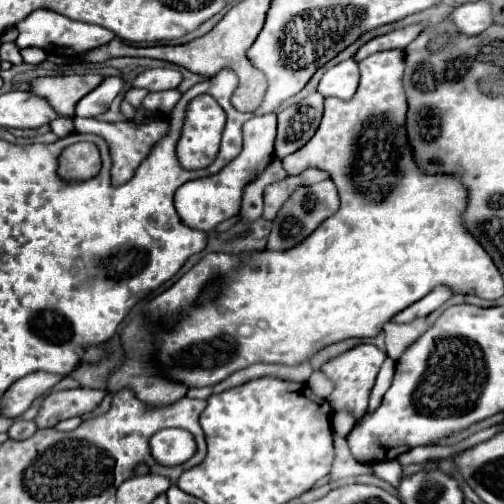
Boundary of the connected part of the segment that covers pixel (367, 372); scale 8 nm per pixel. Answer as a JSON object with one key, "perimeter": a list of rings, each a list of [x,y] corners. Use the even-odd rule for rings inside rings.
{"perimeter":[[[360,344],[344,354],[340,354],[338,358],[326,362],[322,366],[322,372],[328,376],[328,380],[334,384],[334,392],[326,398],[332,406],[334,412],[340,412],[340,410],[352,410],[352,416],[356,418],[356,422],[366,414],[366,408],[368,408],[368,396],[370,396],[370,390],[374,386],[374,380],[376,380],[376,374],[384,362],[386,354],[382,350],[378,350],[376,346],[372,344]]]}

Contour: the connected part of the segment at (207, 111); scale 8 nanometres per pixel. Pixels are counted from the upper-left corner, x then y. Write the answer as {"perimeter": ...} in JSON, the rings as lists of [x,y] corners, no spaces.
{"perimeter":[[[202,94],[200,98],[194,98],[188,104],[188,114],[184,118],[180,142],[176,144],[176,154],[178,154],[180,166],[184,166],[186,170],[196,170],[196,168],[210,166],[216,160],[222,132],[224,132],[224,110],[218,106],[218,102],[208,94]]]}

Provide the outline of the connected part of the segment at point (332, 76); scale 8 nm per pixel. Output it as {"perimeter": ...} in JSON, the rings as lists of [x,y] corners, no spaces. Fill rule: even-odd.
{"perimeter":[[[354,58],[350,60],[344,60],[336,66],[332,66],[320,80],[320,86],[318,86],[318,92],[324,96],[324,98],[340,98],[340,100],[348,100],[354,96],[356,88],[358,88],[358,76],[360,70],[358,70],[358,62]]]}

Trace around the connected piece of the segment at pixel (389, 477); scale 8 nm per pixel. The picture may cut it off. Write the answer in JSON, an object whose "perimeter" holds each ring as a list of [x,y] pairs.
{"perimeter":[[[382,460],[382,462],[376,462],[372,466],[372,470],[374,470],[376,476],[380,476],[382,480],[386,480],[388,484],[398,486],[398,482],[400,482],[400,464],[398,464],[398,460]]]}

